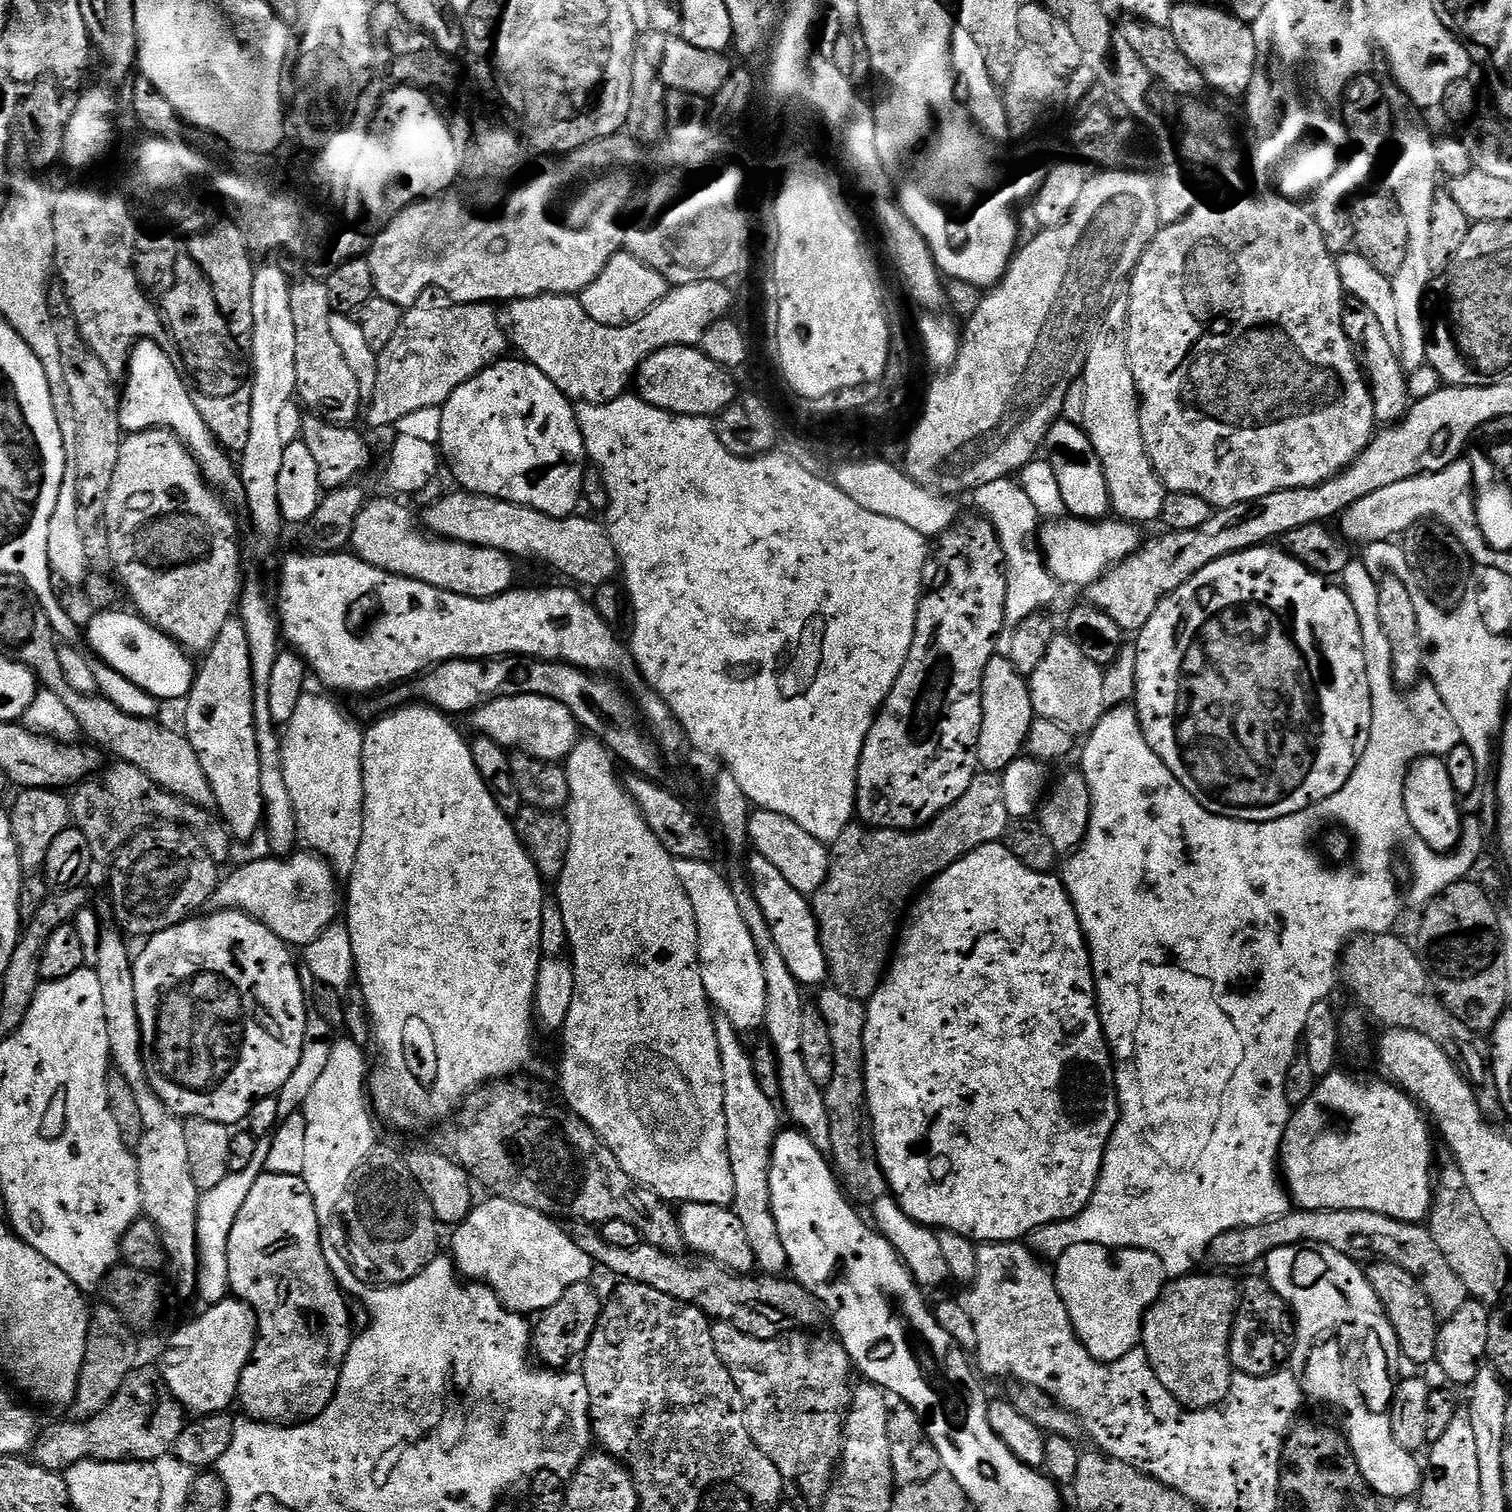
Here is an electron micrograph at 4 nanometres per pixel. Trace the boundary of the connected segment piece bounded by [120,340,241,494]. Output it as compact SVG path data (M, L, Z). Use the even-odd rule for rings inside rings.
M137 340L128 356L128 370L122 380L120 431L131 434L149 432L152 428L162 428L166 432L171 432L184 444L186 451L200 467L209 488L223 494L227 488L241 487L240 473L233 457L221 448L210 426L206 426L202 414L198 414L198 406L190 402L190 394L182 382L182 374L174 370L170 354L166 354L166 350L162 350L162 346L158 346L153 340Z

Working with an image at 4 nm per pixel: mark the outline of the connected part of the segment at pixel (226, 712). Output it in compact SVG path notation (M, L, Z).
M238 618L228 620L218 638L214 638L214 646L203 653L201 660L204 661L195 669L192 688L183 705L183 727L190 746L194 746L194 754L198 754L198 762L202 762L202 770L206 770L216 799L215 811L231 839L248 840L259 828L261 831L265 803L256 741L250 648L244 624Z

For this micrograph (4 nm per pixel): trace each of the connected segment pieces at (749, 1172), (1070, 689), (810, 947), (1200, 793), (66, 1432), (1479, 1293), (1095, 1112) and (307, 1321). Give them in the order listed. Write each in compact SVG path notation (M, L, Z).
M717 1019L715 1023L718 1054L722 1056L726 1138L730 1166L734 1170L734 1211L742 1226L746 1226L746 1238L750 1238L750 1246L754 1246L759 1271L779 1277L781 1271L788 1268L788 1259L770 1206L770 1162L772 1147L782 1128L781 1113L777 1105L762 1094L762 1088L754 1078L751 1053L740 1041L741 1033L726 1019Z
M1066 634L1056 635L1050 642L1050 650L1046 650L1046 658L1038 670L1028 680L1028 689L1032 699L1032 708L1037 717L1050 722L1058 722L1073 734L1093 732L1106 711L1102 702L1102 684L1105 669L1101 665L1090 662L1078 646Z
M755 854L749 855L747 875L750 877L752 893L762 906L762 914L766 914L766 922L770 926L770 934L774 934L774 946L778 946L786 966L790 966L790 974L802 986L808 984L823 985L829 979L828 963L820 945L820 928L816 925L816 916L812 912L809 897L805 893L794 890L782 873L770 866L766 858Z
M1280 546L1247 548L1210 562L1174 590L1150 614L1146 626L1135 637L1137 650L1136 697L1134 707L1149 746L1162 758L1162 762L1190 790L1190 794L1206 810L1219 816L1261 824L1286 818L1302 812L1314 804L1321 804L1330 794L1338 794L1354 774L1354 766L1366 750L1370 738L1370 682L1366 682L1366 654L1362 654L1362 626L1358 626L1358 613L1344 592L1325 577L1312 572Z
M137 1366L122 1382L118 1394L97 1415L89 1420L71 1422L72 1424L52 1424L43 1429L42 1435L34 1445L34 1459L46 1470L63 1473L70 1466L83 1460L142 1460L145 1462L160 1462L164 1455L171 1453L178 1442L178 1434L182 1434L186 1423L185 1413L180 1403L173 1398L164 1381L164 1375L159 1367L143 1368Z
M1449 1166L1435 1177L1432 1208L1428 1212L1426 1227L1438 1250L1442 1250L1446 1262L1450 1262L1450 1270L1454 1270L1462 1286L1466 1286L1469 1297L1489 1306L1499 1305L1505 1295L1504 1287L1508 1284L1510 1260L1500 1249L1494 1234L1490 1234L1490 1226L1486 1226L1482 1210L1478 1210L1478 1205L1474 1203L1460 1168Z
M1003 843L987 844L970 854L966 854L966 858L954 862L954 866L950 866L942 874L938 874L936 879L923 889L922 895L915 901L911 911L907 913L906 920L907 924L909 923L908 929L906 929L906 924L903 931L899 933L894 955L891 957L888 971L880 989L873 994L871 1000L867 1001L868 1017L864 1027L864 1095L868 1098L868 1118L872 1121L876 1157L882 1166L884 1177L888 1179L891 1195L900 1203L900 1209L914 1222L924 1224L933 1230L962 1234L967 1240L973 1242L987 1242L990 1244L1020 1242L1031 1237L1033 1232L1037 1232L1038 1229L1044 1228L1047 1224L1057 1224L1063 1220L1074 1218L1088 1205L1096 1189L1104 1155L1120 1117L1120 1102L1116 1099L1114 1061L1108 1047L1108 1040L1104 1036L1104 1028L1100 1024L1100 1010L1096 1006L1096 983L1092 973L1092 959L1084 943L1084 932L1080 928L1078 914L1074 910L1067 890L1064 889L1063 879L1056 874L1035 872L1026 866L1022 866L1022 862L1018 862L1018 858L1014 858L1014 854L1010 854L1010 850L1006 850Z
M266 1170L260 1175L258 1182L254 1182L250 1194L246 1194L246 1202L242 1202L242 1210L238 1210L238 1214L234 1218L234 1230L230 1230L230 1246L228 1247L230 1282L228 1286L231 1295L237 1300L244 1301L252 1309L252 1313L256 1315L256 1345L252 1351L252 1356L248 1359L247 1366L242 1370L238 1404L244 1407L243 1415L247 1419L255 1420L261 1424L275 1424L277 1426L306 1424L309 1420L316 1420L323 1414L326 1406L334 1398L344 1359L354 1339L352 1312L348 1309L350 1300L340 1283L334 1278L334 1274L326 1262L322 1238L320 1237L320 1225L318 1214L315 1213L315 1202L310 1196L310 1189L306 1186L303 1177L294 1174L274 1174Z

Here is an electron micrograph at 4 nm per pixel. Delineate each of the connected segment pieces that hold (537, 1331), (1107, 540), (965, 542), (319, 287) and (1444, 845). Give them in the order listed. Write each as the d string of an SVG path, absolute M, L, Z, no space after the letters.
M588 1282L570 1286L570 1290L566 1290L562 1298L558 1298L558 1302L554 1302L554 1306L539 1313L537 1320L540 1321L535 1321L532 1330L532 1352L541 1365L560 1370L571 1365L568 1363L575 1356L576 1359L583 1357L594 1330L600 1324L602 1311L602 1299L600 1300L599 1294L591 1288L592 1286Z
M1061 518L1048 522L1039 529L1038 548L1052 573L1061 585L1073 584L1080 590L1098 582L1124 560L1130 560L1141 551L1141 529L1119 518L1105 518L1099 522Z
M988 518L977 519L961 519L953 524L947 532L944 532L935 541L924 567L922 591L914 626L914 642L910 646L906 666L902 666L902 674L898 674L898 682L894 682L890 694L884 699L884 705L880 707L875 722L870 726L870 734L862 746L862 758L856 775L855 815L867 827L893 828L903 832L911 832L913 828L922 828L929 824L935 816L946 811L951 804L958 802L958 798L962 798L962 794L966 794L970 782L978 774L976 747L980 741L980 727L982 726L982 674L986 670L986 662L990 662L990 658L997 655L996 640L1000 638L1000 631L1003 630L1004 607L1006 606L1006 574L1004 573L1005 556L999 538L996 536L995 527Z
M323 279L300 280L297 284L295 281L290 287L290 311L297 340L294 345L294 374L299 403L305 409L315 410L327 424L343 428L355 425L356 415L362 412L362 397L358 378L354 378L346 362L346 354L342 354L338 342L334 342L334 334L330 330L330 318L334 313L327 283Z
M1422 756L1415 760L1408 770L1404 780L1404 805L1406 819L1412 827L1415 839L1426 842L1430 850L1447 854L1454 852L1460 844L1460 830L1462 827L1462 811L1460 801L1450 780L1447 762L1438 756Z

